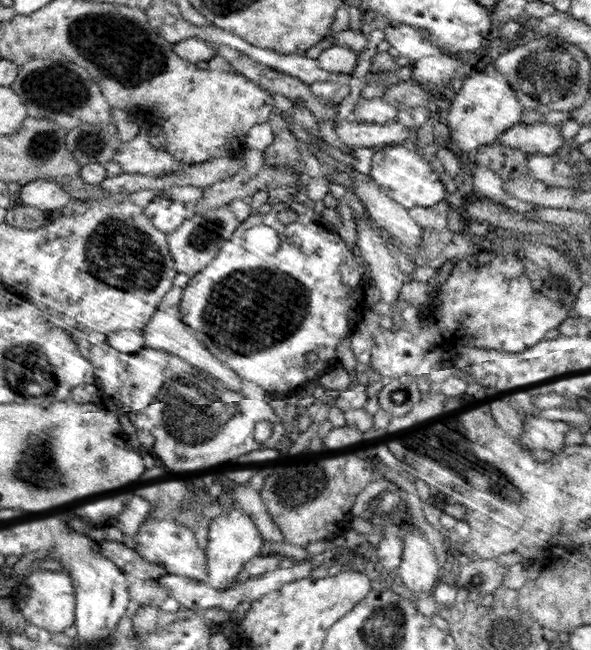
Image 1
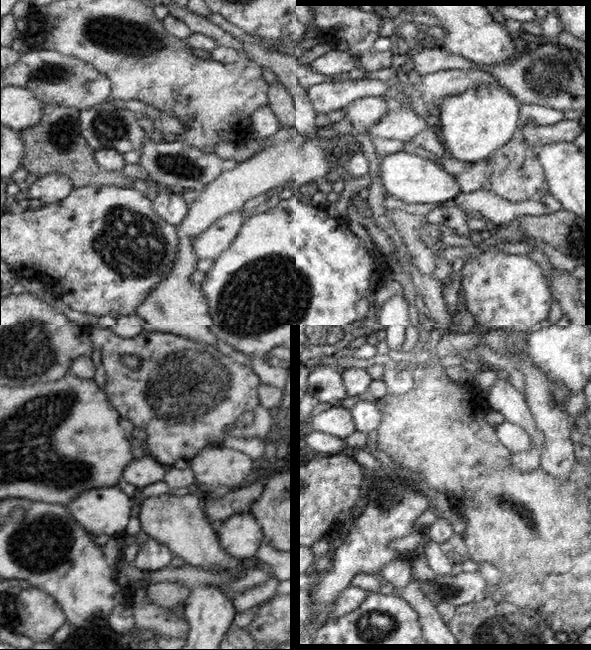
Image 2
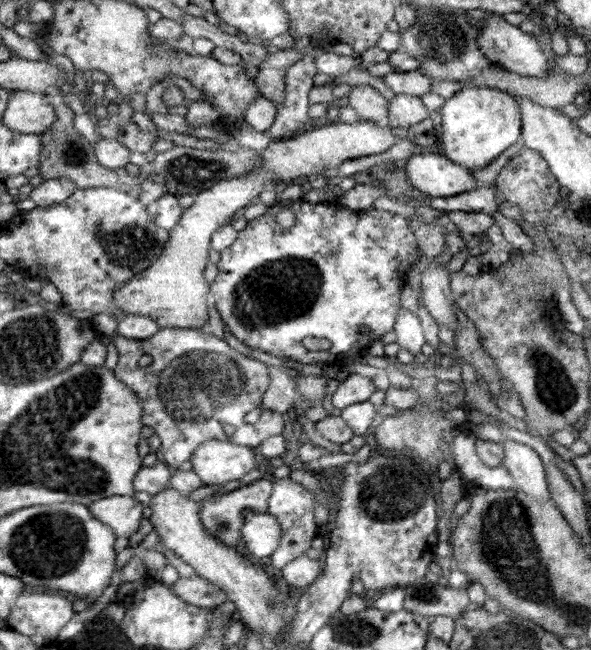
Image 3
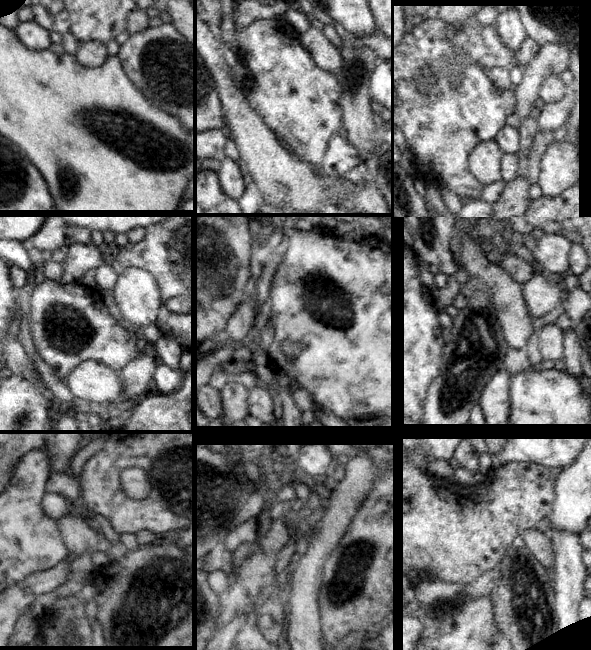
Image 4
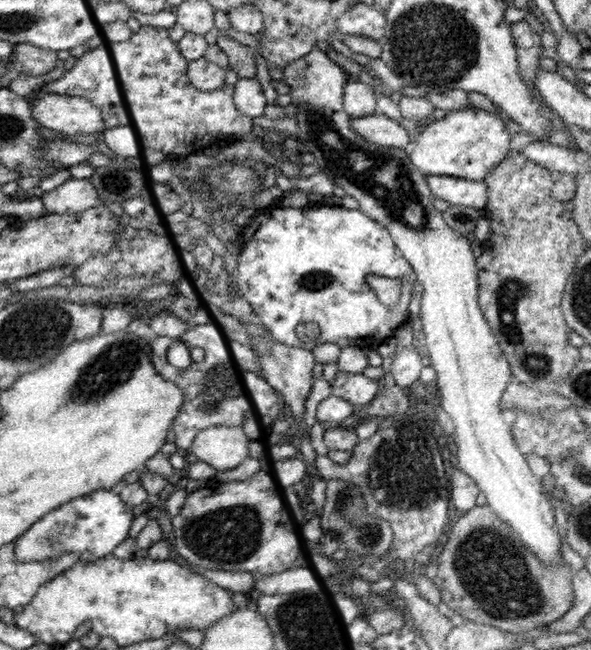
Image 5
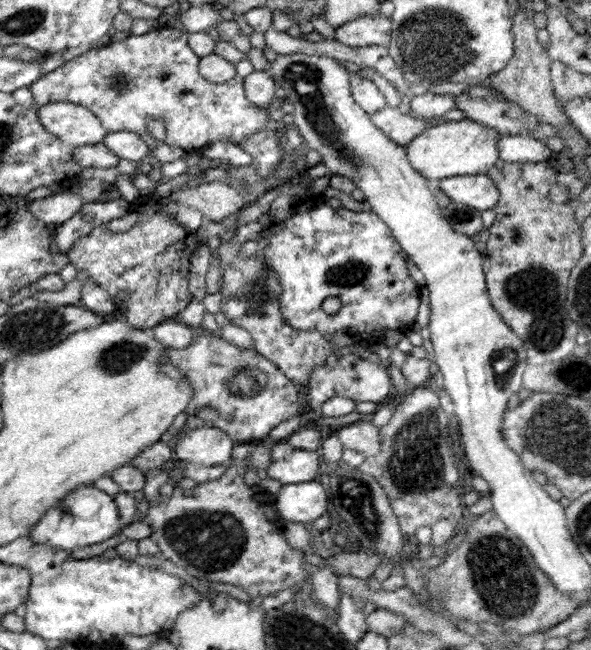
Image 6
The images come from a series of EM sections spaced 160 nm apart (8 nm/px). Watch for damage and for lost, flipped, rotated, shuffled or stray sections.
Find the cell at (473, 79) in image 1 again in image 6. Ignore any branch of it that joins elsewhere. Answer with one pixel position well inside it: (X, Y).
(464, 148)

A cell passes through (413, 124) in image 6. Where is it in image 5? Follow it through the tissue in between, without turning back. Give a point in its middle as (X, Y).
(380, 130)

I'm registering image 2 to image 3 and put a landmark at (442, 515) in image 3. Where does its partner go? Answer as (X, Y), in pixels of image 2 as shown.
(446, 508)

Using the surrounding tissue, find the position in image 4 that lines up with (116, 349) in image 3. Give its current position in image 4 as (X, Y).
(202, 164)

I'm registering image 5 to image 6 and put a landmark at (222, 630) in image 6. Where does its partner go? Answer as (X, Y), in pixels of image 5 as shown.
(233, 626)

